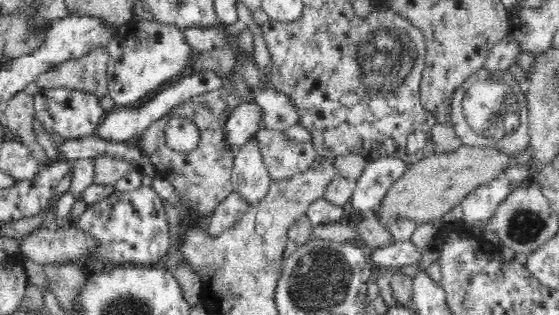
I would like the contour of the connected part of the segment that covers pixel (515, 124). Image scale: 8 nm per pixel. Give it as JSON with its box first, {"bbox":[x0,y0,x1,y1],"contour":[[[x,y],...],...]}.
{"bbox":[452,69,530,153],"contour":[[[479,69],[459,87],[452,96],[452,124],[467,145],[501,145],[505,151],[519,153],[530,143],[528,134],[528,111],[525,89],[527,82],[517,83],[506,71],[487,73]]]}

